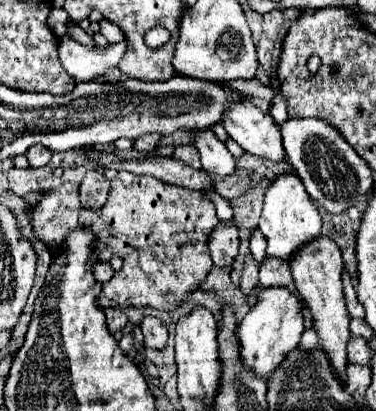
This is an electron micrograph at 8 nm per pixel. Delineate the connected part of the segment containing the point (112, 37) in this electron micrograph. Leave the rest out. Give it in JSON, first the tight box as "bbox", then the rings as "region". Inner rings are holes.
{"bbox":[100,19,124,43],"region":[[[102,19],[102,21],[100,21],[100,33],[102,33],[110,43],[120,43],[120,41],[124,39],[122,29],[120,29],[118,25],[114,25],[112,21],[108,21],[108,19]]]}

